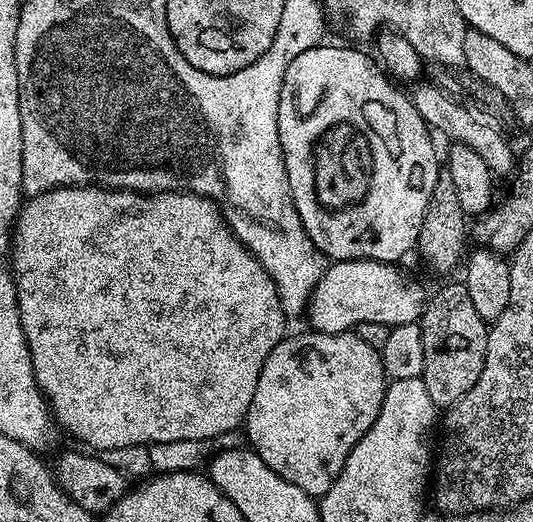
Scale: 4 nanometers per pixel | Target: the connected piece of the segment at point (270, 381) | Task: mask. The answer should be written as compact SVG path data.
M354 331L345 333L306 332L299 333L296 337L284 336L283 340L277 343L277 347L273 347L273 351L269 351L269 359L265 359L265 363L261 367L261 375L257 379L257 391L253 391L253 403L249 403L245 437L250 448L258 457L265 459L265 463L269 467L273 467L273 471L277 471L277 475L281 475L281 479L289 479L289 483L297 483L297 487L301 487L301 491L318 499L323 496L325 491L329 491L329 487L333 487L337 475L341 475L341 467L345 467L345 459L349 459L349 451L353 451L353 447L362 439L365 431L369 431L369 427L373 427L373 419L377 419L377 415L381 411L381 403L385 399L389 378L383 369L380 350L365 343Z

